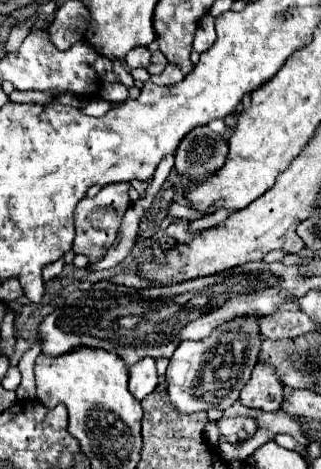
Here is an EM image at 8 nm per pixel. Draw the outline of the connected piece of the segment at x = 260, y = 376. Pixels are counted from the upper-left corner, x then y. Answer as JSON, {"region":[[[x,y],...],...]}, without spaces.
{"region":[[[257,363],[251,373],[251,379],[245,383],[241,391],[239,401],[245,407],[261,411],[279,411],[283,397],[285,397],[285,387],[275,367]]]}

